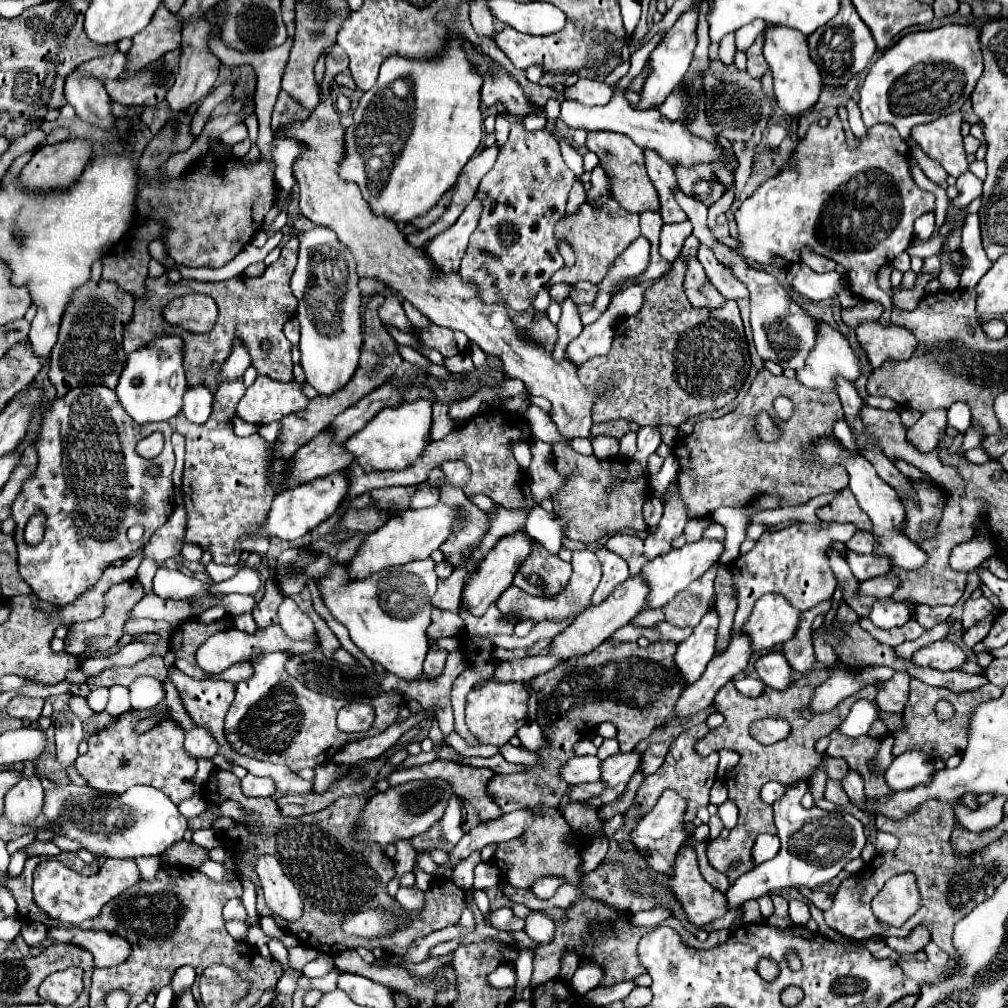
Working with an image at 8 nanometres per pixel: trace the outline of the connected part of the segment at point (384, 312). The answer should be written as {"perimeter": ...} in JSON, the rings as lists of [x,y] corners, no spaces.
{"perimeter":[[[387,295],[385,303],[383,303],[381,309],[379,309],[379,317],[381,317],[383,323],[389,325],[389,327],[395,327],[395,329],[407,331],[407,333],[413,331],[413,329],[411,329],[413,325],[411,325],[411,321],[409,321],[407,315],[405,315],[403,305],[399,303],[399,297],[395,297],[395,295]]]}

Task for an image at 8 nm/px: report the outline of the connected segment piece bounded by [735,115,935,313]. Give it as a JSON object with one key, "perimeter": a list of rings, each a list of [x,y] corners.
{"perimeter":[[[837,115],[829,119],[829,125],[827,125],[827,127],[819,127],[817,123],[811,123],[807,135],[799,141],[797,149],[795,149],[793,155],[791,155],[791,161],[785,165],[785,169],[783,169],[779,175],[775,175],[773,179],[765,181],[765,183],[763,183],[751,197],[747,197],[747,199],[741,203],[741,207],[737,209],[735,221],[737,221],[737,227],[739,227],[739,243],[741,243],[741,247],[735,249],[735,251],[737,251],[739,255],[743,255],[747,261],[753,261],[755,265],[765,267],[765,265],[771,265],[771,257],[773,257],[773,255],[779,255],[779,257],[783,257],[783,259],[789,261],[789,263],[795,263],[795,261],[799,261],[799,251],[801,251],[801,247],[809,245],[815,253],[825,255],[825,257],[833,259],[835,263],[843,265],[845,275],[847,275],[847,283],[849,283],[847,287],[849,287],[849,291],[851,291],[853,295],[857,295],[859,299],[879,301],[879,303],[883,303],[883,305],[887,307],[887,313],[891,313],[893,303],[891,303],[891,297],[885,295],[885,293],[877,287],[877,271],[879,271],[879,267],[891,263],[899,253],[903,253],[903,251],[909,247],[909,243],[911,243],[911,239],[913,239],[913,223],[915,223],[915,219],[921,217],[921,215],[927,213],[927,211],[935,211],[935,197],[933,197],[933,193],[919,189],[919,187],[915,185],[915,181],[913,181],[911,169],[909,169],[907,153],[909,153],[909,145],[899,137],[897,129],[891,127],[891,125],[871,127],[871,129],[869,129],[869,135],[867,135],[865,139],[861,139],[861,147],[859,147],[857,151],[851,151],[851,149],[847,147],[847,143],[845,143],[845,137],[843,137],[841,133],[837,135]]]}

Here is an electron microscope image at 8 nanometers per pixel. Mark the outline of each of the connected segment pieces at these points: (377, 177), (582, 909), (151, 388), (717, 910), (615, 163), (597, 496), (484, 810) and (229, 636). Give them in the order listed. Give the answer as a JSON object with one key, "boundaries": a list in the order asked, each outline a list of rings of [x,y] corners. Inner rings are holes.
{"boundaries":[[[[449,37],[443,55],[429,61],[385,59],[375,87],[361,97],[353,113],[355,123],[347,127],[347,155],[339,175],[359,185],[375,215],[383,215],[395,223],[411,223],[413,219],[423,217],[457,183],[459,173],[473,157],[483,137],[479,87],[481,75],[475,73],[461,43],[453,37]]],[[[579,897],[579,901],[565,911],[565,919],[555,921],[553,941],[549,941],[545,945],[537,945],[531,987],[537,987],[539,983],[543,983],[547,979],[559,977],[561,959],[567,951],[575,951],[581,961],[597,963],[603,969],[603,979],[599,983],[601,987],[611,987],[621,981],[635,979],[635,977],[647,973],[647,969],[637,959],[637,943],[645,933],[647,933],[647,927],[637,927],[633,923],[631,913],[611,907],[599,899]]],[[[166,335],[163,339],[155,339],[147,347],[127,355],[127,367],[119,377],[117,397],[129,417],[139,423],[153,421],[169,421],[182,409],[183,396],[187,391],[185,371],[182,367],[183,341],[177,335]]],[[[691,847],[679,849],[675,875],[669,879],[669,885],[679,897],[689,921],[695,925],[707,925],[729,911],[727,897],[701,877],[697,857]]],[[[599,131],[595,135],[587,135],[587,149],[599,155],[599,161],[607,175],[613,179],[611,193],[619,201],[623,209],[629,213],[643,213],[643,211],[659,211],[659,195],[645,171],[645,155],[639,145],[635,145],[627,135]]],[[[553,445],[553,451],[557,457],[555,469],[559,473],[569,475],[567,483],[563,485],[563,491],[559,495],[555,495],[555,499],[553,499],[555,513],[567,523],[563,531],[569,539],[593,543],[605,535],[617,533],[623,527],[635,527],[637,531],[647,531],[647,525],[643,521],[643,505],[647,501],[647,495],[651,495],[647,475],[639,475],[639,477],[633,477],[629,481],[621,481],[617,485],[615,493],[605,497],[605,487],[617,479],[615,477],[617,463],[599,461],[593,455],[589,455],[589,457],[579,455],[567,445]]],[[[439,759],[439,761],[433,761],[433,763],[425,763],[425,765],[417,765],[417,767],[411,767],[411,769],[401,769],[401,771],[395,771],[389,775],[389,785],[395,787],[395,785],[403,785],[407,781],[413,781],[413,779],[445,779],[453,785],[455,793],[459,797],[465,797],[469,799],[469,803],[477,809],[479,813],[479,821],[485,823],[489,819],[497,819],[499,815],[503,815],[503,811],[499,809],[499,805],[495,805],[495,801],[491,799],[491,795],[487,793],[487,783],[489,779],[495,775],[495,771],[487,769],[487,767],[471,767],[471,765],[457,765],[453,761],[445,761],[445,759]]],[[[269,625],[265,629],[257,629],[255,633],[245,633],[232,628],[227,631],[218,632],[210,636],[197,651],[197,665],[203,669],[203,671],[209,671],[211,675],[219,675],[223,673],[225,669],[229,669],[231,665],[237,665],[237,663],[243,663],[243,661],[249,661],[253,655],[257,653],[263,653],[263,651],[293,651],[295,655],[301,655],[301,653],[307,653],[313,649],[311,643],[307,641],[293,641],[289,639],[283,629],[279,625]]]]}

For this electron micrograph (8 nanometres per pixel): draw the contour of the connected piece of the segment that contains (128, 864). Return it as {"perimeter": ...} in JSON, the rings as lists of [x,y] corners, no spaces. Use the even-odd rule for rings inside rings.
{"perimeter":[[[51,859],[51,861],[43,861],[35,875],[33,875],[33,895],[35,895],[35,903],[55,921],[61,921],[65,925],[79,925],[91,917],[95,917],[101,907],[119,897],[127,887],[135,885],[141,881],[141,871],[137,867],[137,863],[133,859],[121,861],[121,859],[107,859],[101,867],[97,875],[85,877],[79,875],[71,869],[67,869],[63,863]]]}

